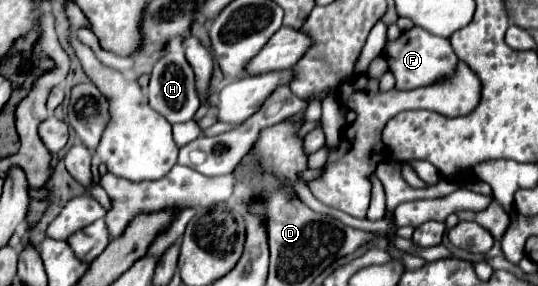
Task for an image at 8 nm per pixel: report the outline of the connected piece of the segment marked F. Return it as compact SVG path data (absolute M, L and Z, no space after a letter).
M414 26L408 32L402 32L402 36L396 42L386 42L386 48L382 54L388 62L390 72L396 78L396 88L400 88L400 90L432 86L442 80L448 80L454 76L456 66L458 66L458 58L452 50L450 40L442 38L442 36L434 36L418 26Z

